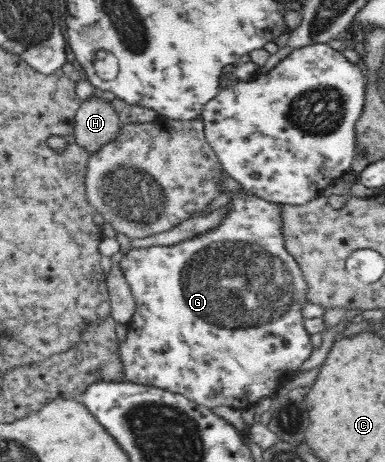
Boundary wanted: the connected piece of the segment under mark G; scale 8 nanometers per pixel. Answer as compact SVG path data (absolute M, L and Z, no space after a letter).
M220 170L215 179L219 192L230 197L228 203L224 205L226 213L220 217L218 227L214 227L210 231L202 231L202 233L198 233L190 239L178 241L174 245L136 247L136 249L130 249L122 257L120 267L134 298L135 306L134 315L132 315L132 319L127 325L128 333L126 333L124 341L117 343L116 352L121 363L123 377L128 382L155 385L170 390L172 393L184 395L184 397L210 409L226 405L226 407L245 410L254 406L260 399L274 395L281 385L286 385L289 377L292 377L293 373L298 371L298 367L310 357L310 353L313 351L310 335L302 323L302 307L308 302L308 284L304 274L302 274L301 265L297 263L297 259L289 253L285 245L286 241L282 231L284 228L283 204L257 197L247 191L244 186L238 184L238 181L235 181L224 170Z

